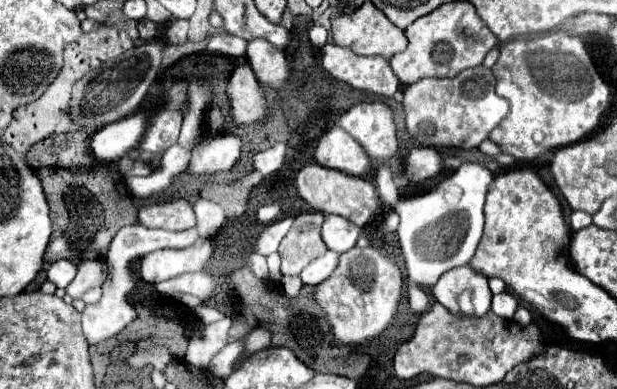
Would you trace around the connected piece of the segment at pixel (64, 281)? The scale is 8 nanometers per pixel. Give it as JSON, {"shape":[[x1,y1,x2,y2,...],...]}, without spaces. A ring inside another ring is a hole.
{"shape":[[61,259,61,261,55,261,55,263,49,267,47,277,49,277,49,281,53,281,57,287,67,287,67,285,73,281,75,273,77,273,77,267,75,267,71,261]]}

